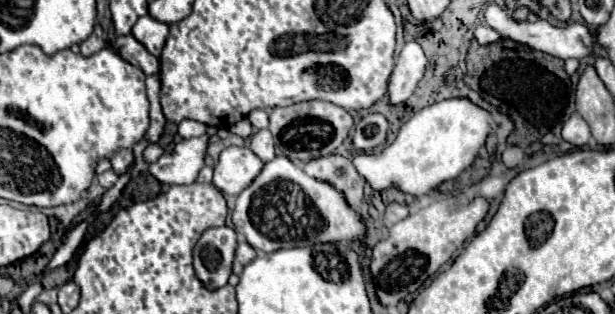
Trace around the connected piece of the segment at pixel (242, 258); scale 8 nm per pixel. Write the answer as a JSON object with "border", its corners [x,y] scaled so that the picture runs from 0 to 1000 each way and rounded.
{"border":[[[390,761],[390,768],[387,768],[387,787],[384,787],[384,818],[380,818],[380,850],[377,850],[377,863],[380,863],[384,876],[390,876],[393,857],[397,857],[397,844],[407,838],[413,818],[416,818],[416,799],[413,799],[397,761]]]}

